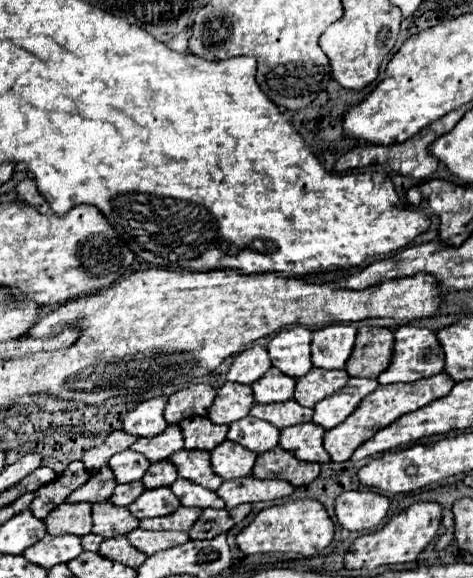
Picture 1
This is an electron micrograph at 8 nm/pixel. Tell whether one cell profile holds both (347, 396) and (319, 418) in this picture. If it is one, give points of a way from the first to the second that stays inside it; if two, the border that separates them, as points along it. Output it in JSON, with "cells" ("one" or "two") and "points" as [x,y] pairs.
{"cells":"one","points":[[333,405]]}

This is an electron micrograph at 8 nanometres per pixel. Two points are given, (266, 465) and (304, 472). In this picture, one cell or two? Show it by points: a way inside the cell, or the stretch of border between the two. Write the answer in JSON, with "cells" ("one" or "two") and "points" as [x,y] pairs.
{"cells":"one","points":[[299,472]]}

